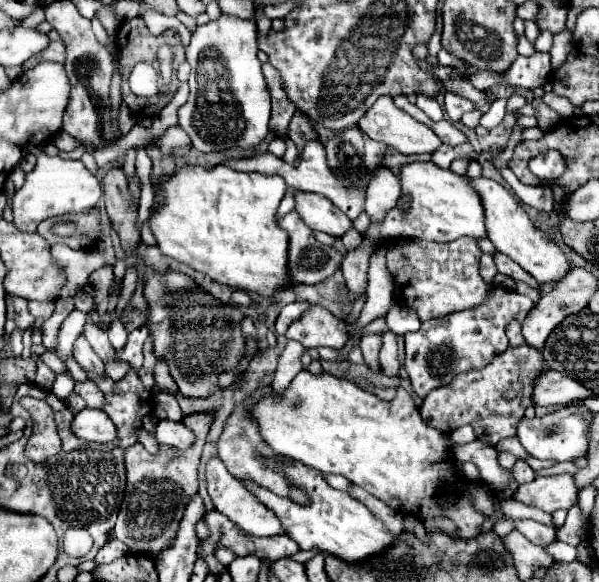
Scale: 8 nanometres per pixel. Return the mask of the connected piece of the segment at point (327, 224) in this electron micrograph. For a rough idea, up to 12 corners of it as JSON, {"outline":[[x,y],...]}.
{"outline":[[294,191],[310,227],[342,237],[352,221],[322,195]]}

